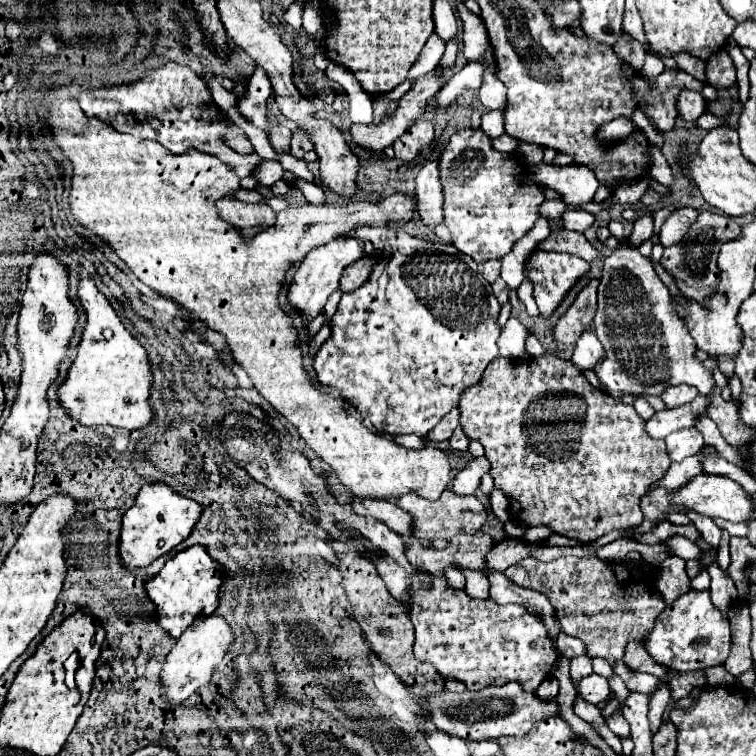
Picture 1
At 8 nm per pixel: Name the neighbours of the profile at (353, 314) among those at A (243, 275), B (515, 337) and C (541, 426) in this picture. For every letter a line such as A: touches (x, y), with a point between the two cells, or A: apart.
A: touches (365, 425)
B: touches (497, 341)
C: touches (478, 380)

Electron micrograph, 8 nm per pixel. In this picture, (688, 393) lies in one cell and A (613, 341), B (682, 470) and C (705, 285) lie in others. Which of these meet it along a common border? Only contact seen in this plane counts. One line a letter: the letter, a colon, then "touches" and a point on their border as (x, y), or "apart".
A: touches (679, 385)
B: apart
C: apart

